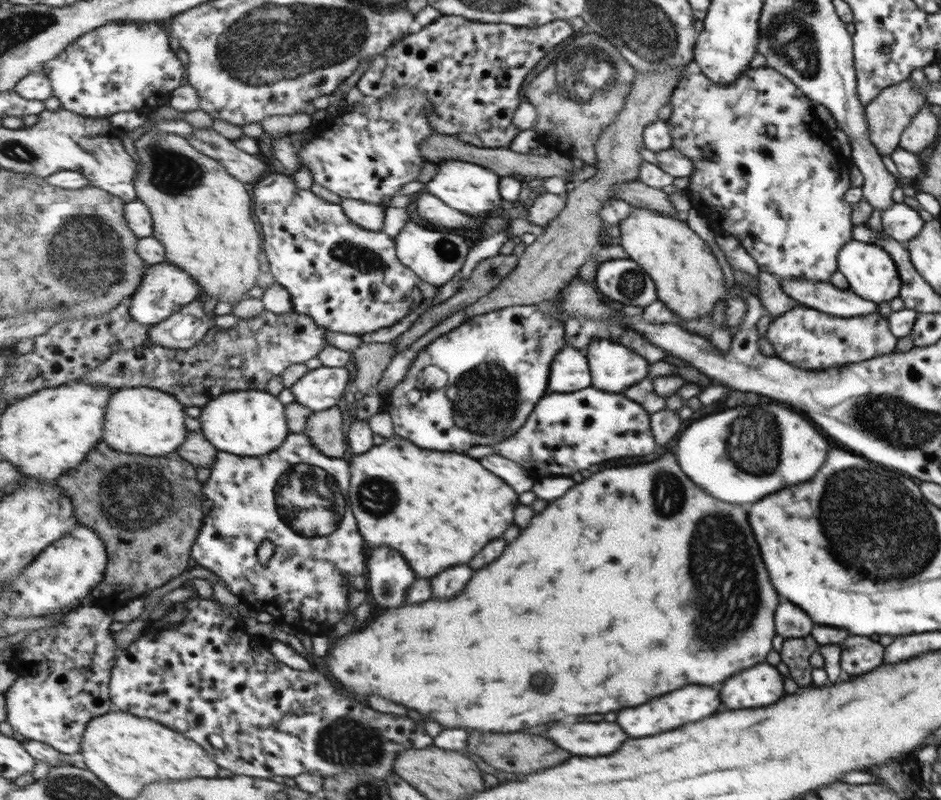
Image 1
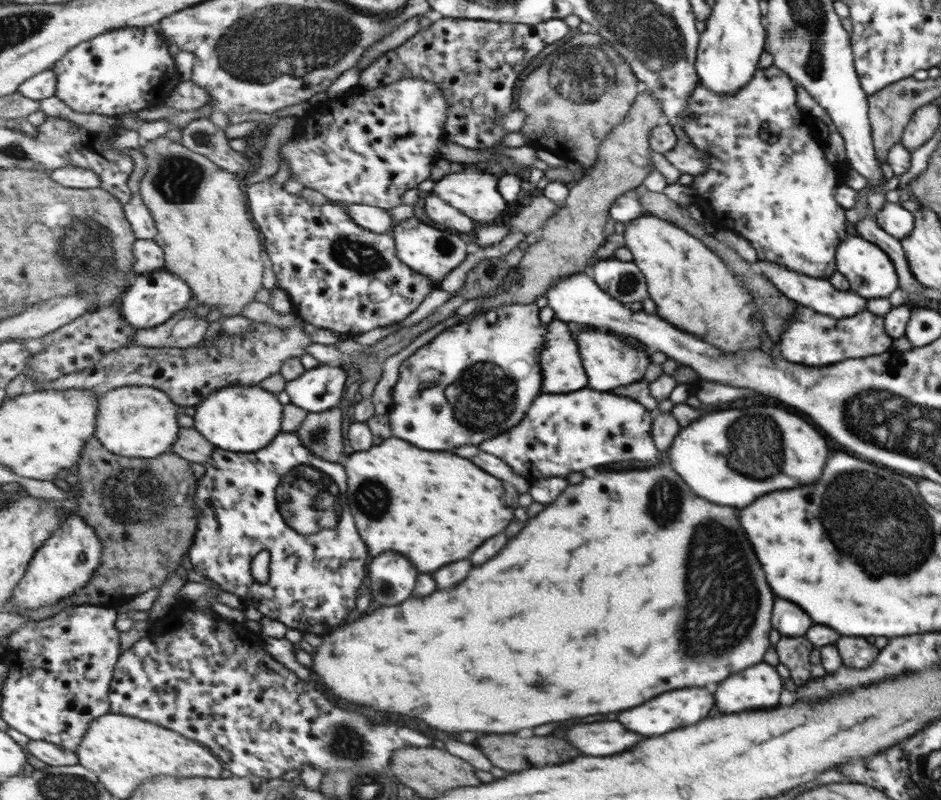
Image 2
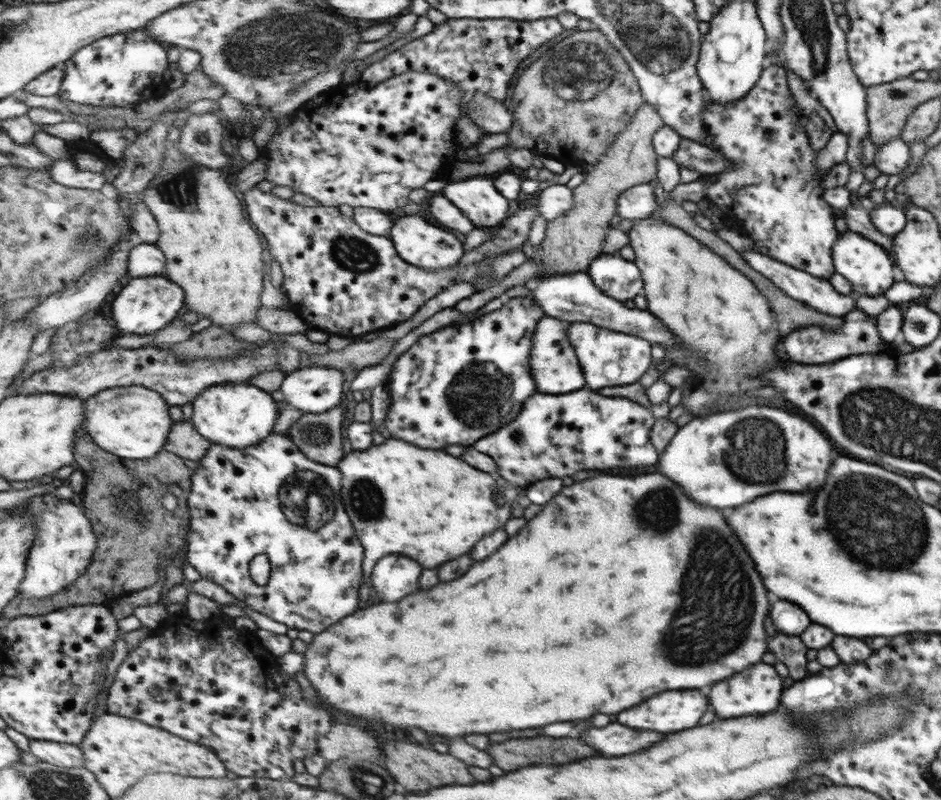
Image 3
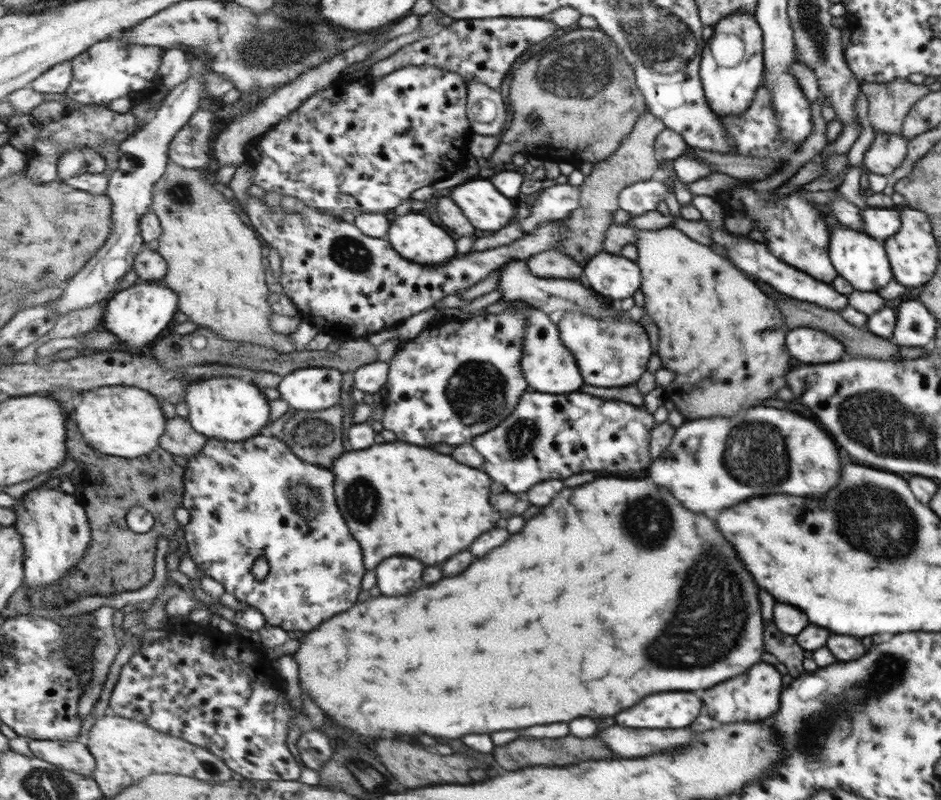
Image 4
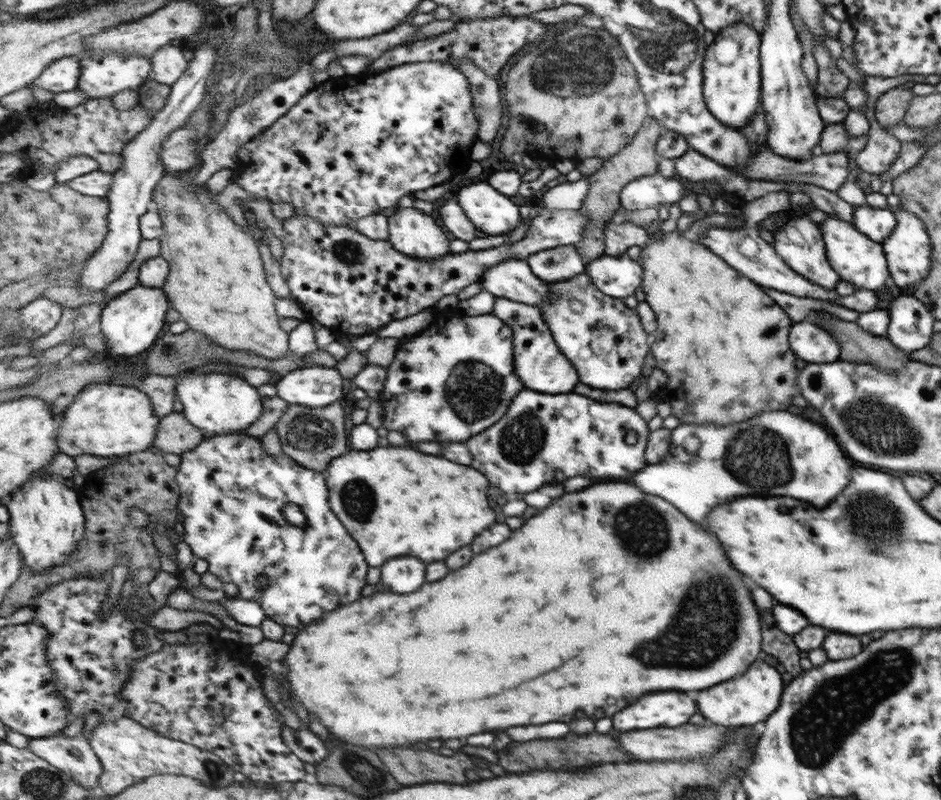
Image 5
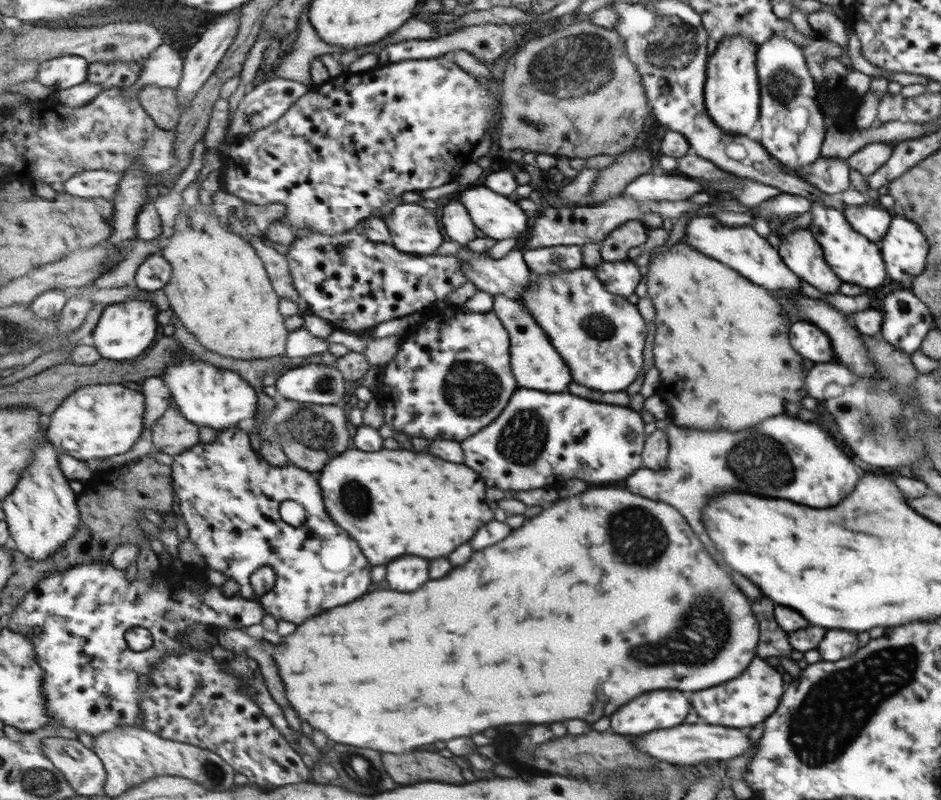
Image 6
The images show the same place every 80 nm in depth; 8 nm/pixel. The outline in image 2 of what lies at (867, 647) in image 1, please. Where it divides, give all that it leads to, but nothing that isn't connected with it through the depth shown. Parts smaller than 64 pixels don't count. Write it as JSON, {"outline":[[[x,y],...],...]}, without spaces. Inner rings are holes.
{"outline":[[[841,636],[835,646],[839,650],[843,666],[849,666],[849,668],[867,668],[877,656],[877,648],[869,644],[865,638]]]}

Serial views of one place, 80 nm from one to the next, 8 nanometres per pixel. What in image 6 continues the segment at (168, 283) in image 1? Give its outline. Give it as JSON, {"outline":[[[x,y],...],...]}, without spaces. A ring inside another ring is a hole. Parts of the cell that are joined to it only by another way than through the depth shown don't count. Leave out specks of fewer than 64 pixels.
{"outline":[[[129,300],[108,305],[101,313],[98,323],[93,330],[93,346],[101,353],[102,359],[129,362],[129,358],[137,358],[146,354],[145,350],[160,337],[161,325],[157,322],[160,310],[153,301]]]}

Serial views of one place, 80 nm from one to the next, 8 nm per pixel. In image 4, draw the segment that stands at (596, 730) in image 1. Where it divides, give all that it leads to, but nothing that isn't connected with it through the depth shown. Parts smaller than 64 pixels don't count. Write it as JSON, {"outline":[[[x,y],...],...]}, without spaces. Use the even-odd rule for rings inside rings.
{"outline":[[[617,724],[607,726],[605,730],[597,732],[595,736],[601,736],[609,748],[613,748],[613,754],[623,758],[635,758],[635,756],[647,756],[657,754],[663,750],[677,748],[681,744],[687,744],[691,740],[691,730],[629,730],[621,728]]]}

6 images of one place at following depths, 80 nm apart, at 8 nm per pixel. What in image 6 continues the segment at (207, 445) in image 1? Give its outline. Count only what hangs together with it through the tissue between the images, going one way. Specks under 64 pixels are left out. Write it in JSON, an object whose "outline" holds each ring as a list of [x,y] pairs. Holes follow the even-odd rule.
{"outline":[[[177,406],[169,407],[154,426],[153,442],[156,450],[176,457],[201,443],[199,425],[187,420]]]}

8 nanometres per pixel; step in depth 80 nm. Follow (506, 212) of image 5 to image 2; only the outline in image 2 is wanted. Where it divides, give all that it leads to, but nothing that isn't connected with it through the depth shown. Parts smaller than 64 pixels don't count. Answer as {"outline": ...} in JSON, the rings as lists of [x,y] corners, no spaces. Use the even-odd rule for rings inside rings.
{"outline":[[[464,165],[456,172],[447,173],[433,187],[433,193],[440,196],[451,206],[463,211],[480,225],[496,224],[507,211],[508,201],[501,194],[499,187],[500,177],[487,173],[485,170],[477,170],[473,165]]]}

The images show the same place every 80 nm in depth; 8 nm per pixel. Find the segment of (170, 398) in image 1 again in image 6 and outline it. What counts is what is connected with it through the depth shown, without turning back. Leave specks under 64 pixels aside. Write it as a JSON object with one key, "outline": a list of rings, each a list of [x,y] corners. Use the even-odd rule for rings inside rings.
{"outline":[[[97,384],[76,390],[53,412],[49,440],[63,454],[85,460],[129,452],[146,431],[146,396],[121,384]]]}

